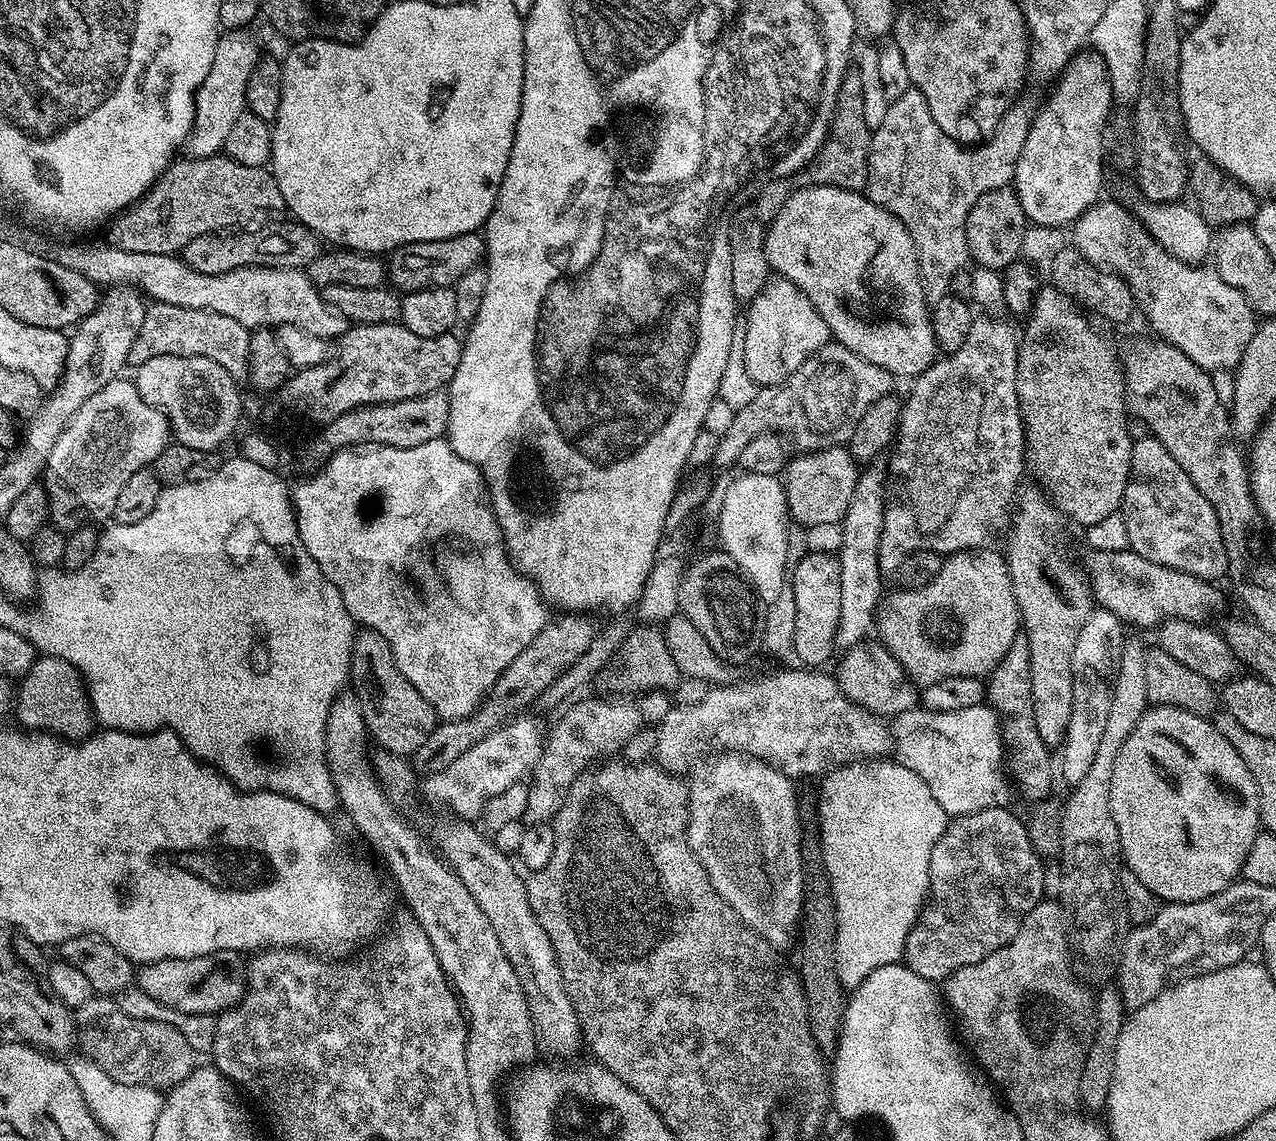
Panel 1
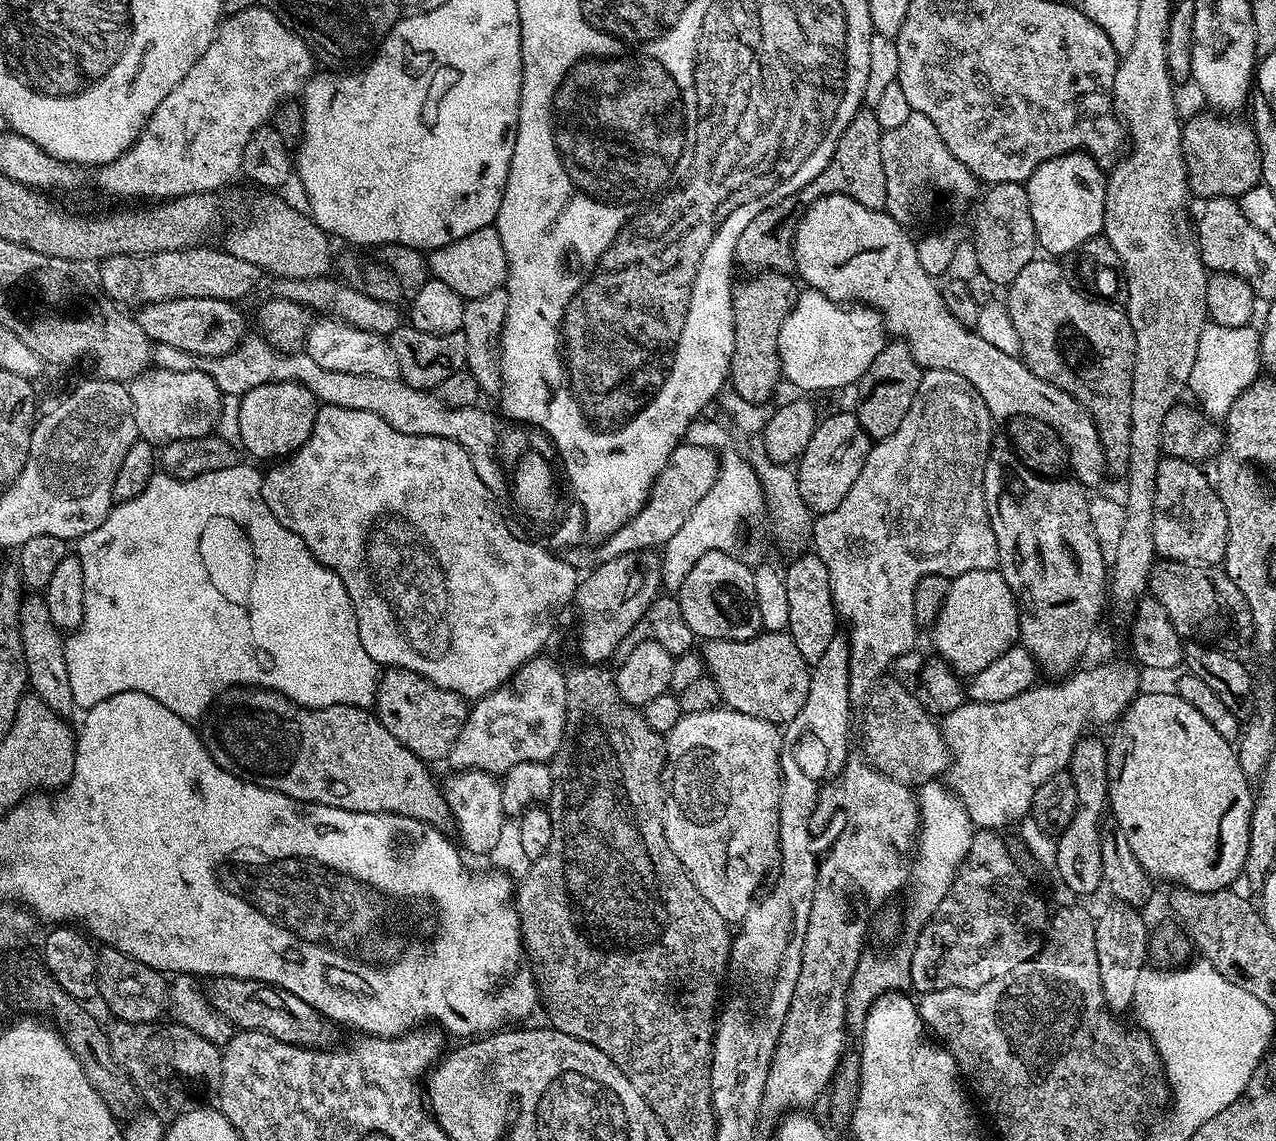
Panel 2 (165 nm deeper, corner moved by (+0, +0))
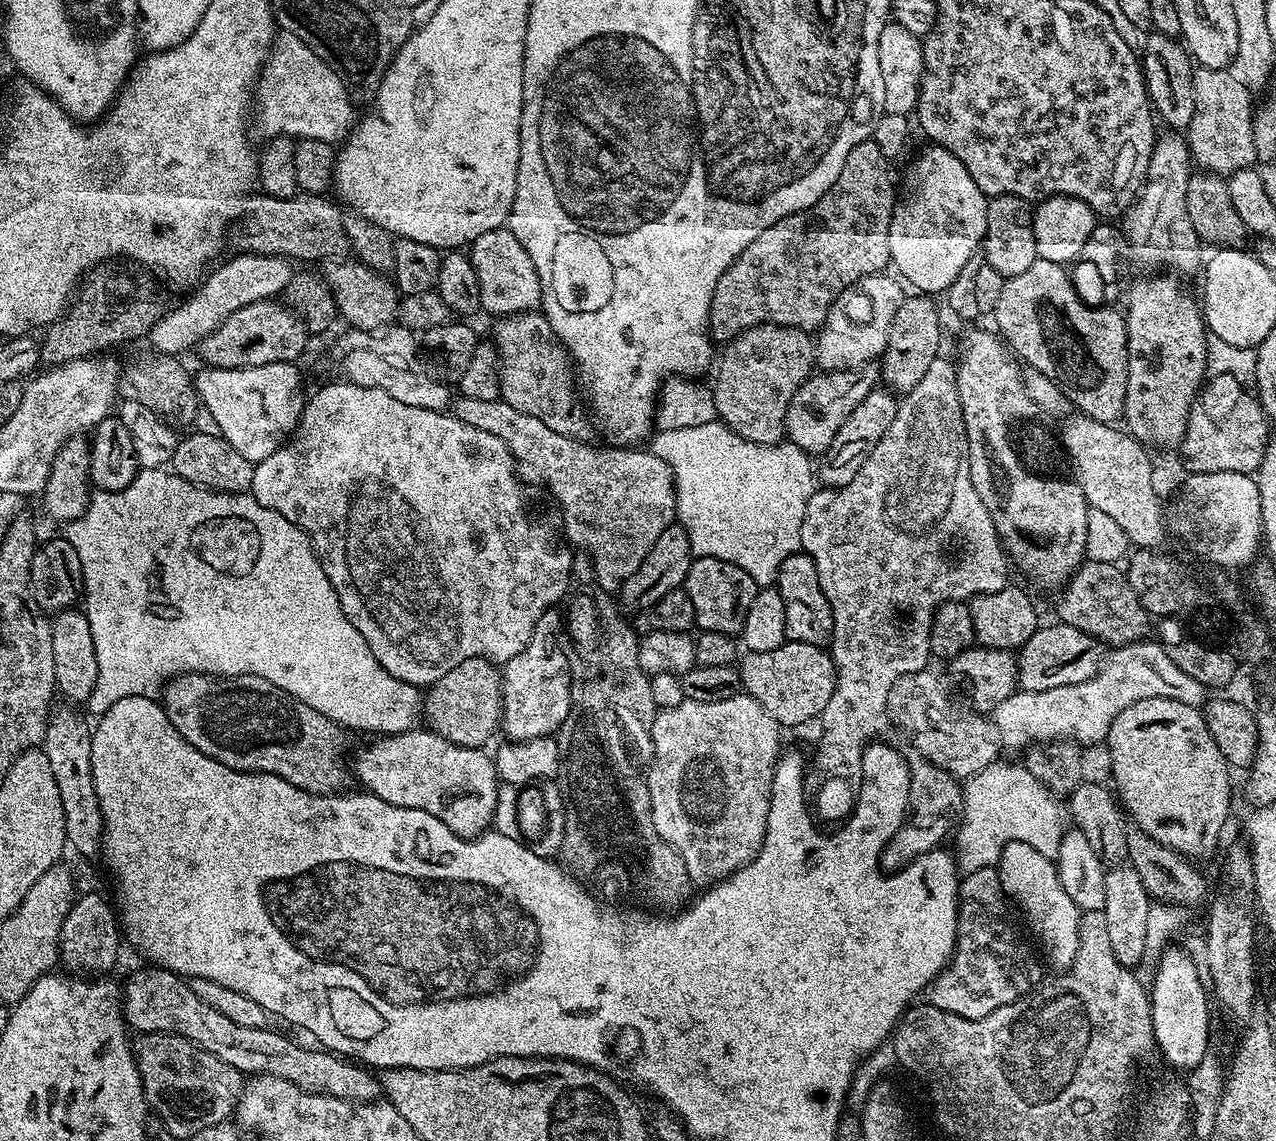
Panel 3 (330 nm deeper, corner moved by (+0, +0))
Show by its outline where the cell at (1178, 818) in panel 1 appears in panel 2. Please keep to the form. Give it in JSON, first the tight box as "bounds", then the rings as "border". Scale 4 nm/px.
{"bounds":[1107,691,1254,892],"border":[[[1141,691],[1136,699],[1128,705],[1124,715],[1120,717],[1115,725],[1112,740],[1107,741],[1108,745],[1108,808],[1111,819],[1115,820],[1122,834],[1126,834],[1126,842],[1130,842],[1130,850],[1134,850],[1134,858],[1148,871],[1149,876],[1157,881],[1169,880],[1169,885],[1189,888],[1195,892],[1217,892],[1223,888],[1232,888],[1235,880],[1241,879],[1248,853],[1250,842],[1250,818],[1252,817],[1252,801],[1254,799],[1254,788],[1248,784],[1250,777],[1244,773],[1240,765],[1240,757],[1237,749],[1190,702],[1186,702],[1175,691],[1168,692],[1147,692]]]}

